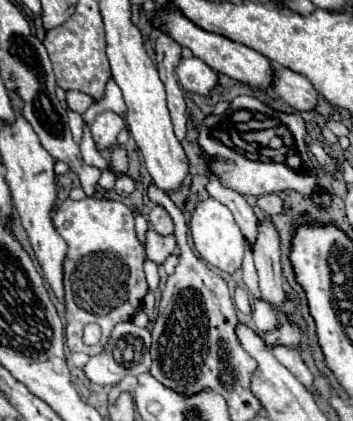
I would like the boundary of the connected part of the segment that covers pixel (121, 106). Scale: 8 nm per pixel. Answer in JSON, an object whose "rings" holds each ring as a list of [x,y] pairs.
{"rings":[[[109,78],[107,86],[105,86],[103,98],[101,98],[99,102],[95,102],[95,104],[83,114],[83,120],[85,120],[87,124],[91,124],[97,114],[107,112],[107,110],[111,110],[111,112],[115,112],[115,114],[125,114],[125,100],[123,100],[123,94],[121,94],[121,90],[119,90],[119,86],[115,84],[113,78]]]}

